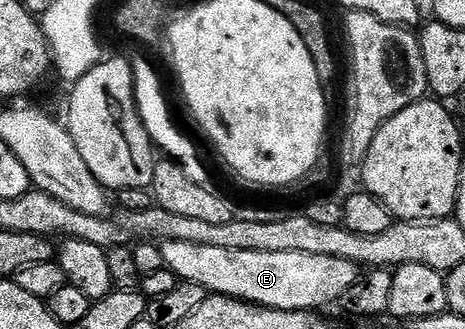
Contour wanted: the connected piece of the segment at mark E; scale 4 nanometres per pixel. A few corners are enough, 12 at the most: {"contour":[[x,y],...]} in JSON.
{"contour":[[162,241],[208,294],[273,310],[342,301],[360,265],[325,254]]}

